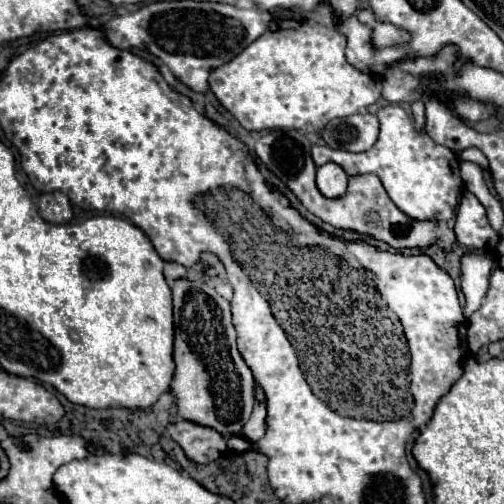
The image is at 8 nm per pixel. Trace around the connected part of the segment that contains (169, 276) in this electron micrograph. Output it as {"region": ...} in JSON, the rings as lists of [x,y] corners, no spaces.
{"region":[[[166,262],[164,266],[164,276],[166,280],[176,280],[176,278],[188,278],[188,270],[176,262]]]}

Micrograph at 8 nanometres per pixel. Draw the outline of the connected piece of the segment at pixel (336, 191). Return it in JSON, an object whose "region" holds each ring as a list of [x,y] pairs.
{"region":[[[324,164],[316,172],[316,186],[322,196],[326,198],[340,198],[346,192],[348,176],[338,164]]]}

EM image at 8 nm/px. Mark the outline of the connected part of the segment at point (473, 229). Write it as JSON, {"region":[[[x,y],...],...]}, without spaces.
{"region":[[[464,192],[458,214],[456,214],[456,242],[464,250],[476,250],[476,252],[494,252],[496,244],[500,242],[498,232],[492,230],[486,218],[484,206],[478,202],[478,198],[470,192]]]}

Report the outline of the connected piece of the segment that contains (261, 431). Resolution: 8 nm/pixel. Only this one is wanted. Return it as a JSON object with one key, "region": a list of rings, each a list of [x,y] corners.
{"region":[[[256,386],[254,400],[256,404],[254,404],[252,418],[244,426],[244,438],[252,444],[258,442],[266,434],[266,402],[264,402],[264,392],[260,390],[260,386]]]}

